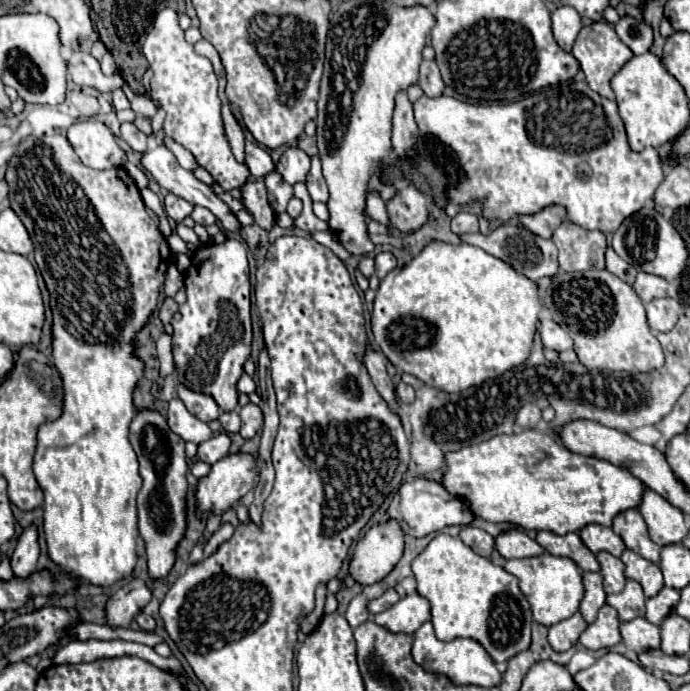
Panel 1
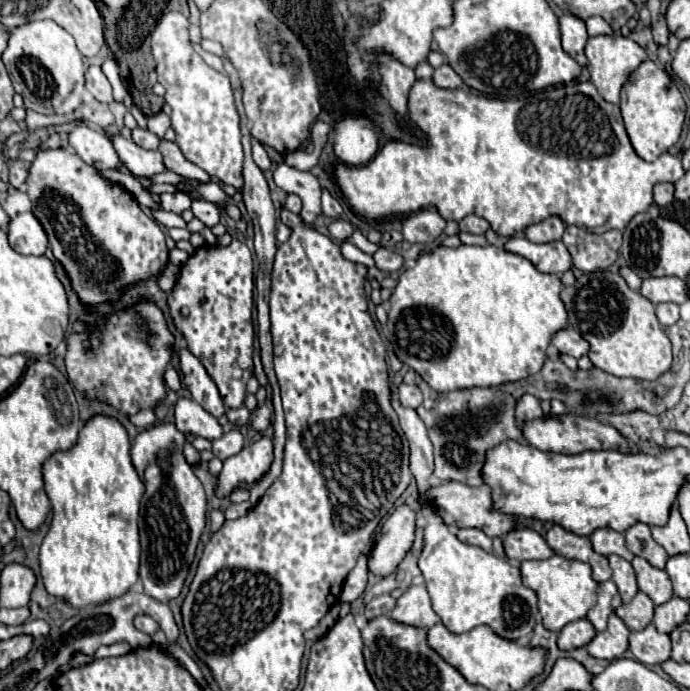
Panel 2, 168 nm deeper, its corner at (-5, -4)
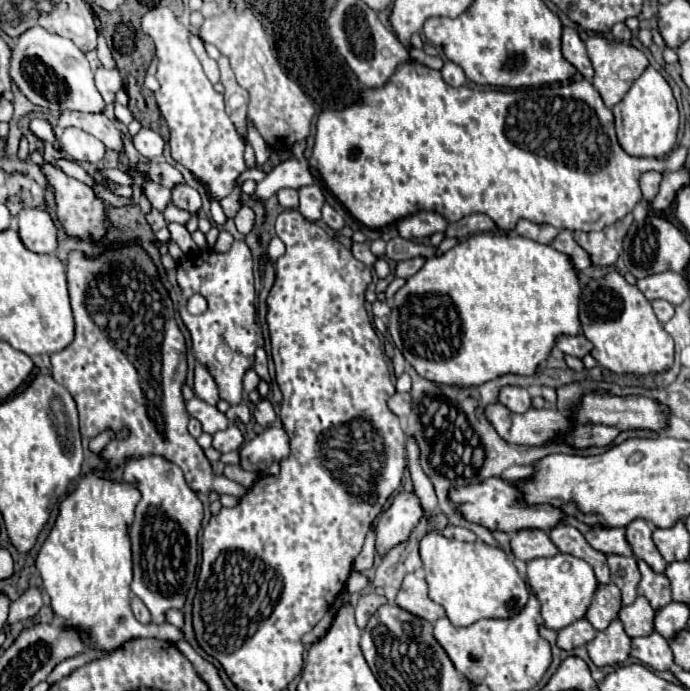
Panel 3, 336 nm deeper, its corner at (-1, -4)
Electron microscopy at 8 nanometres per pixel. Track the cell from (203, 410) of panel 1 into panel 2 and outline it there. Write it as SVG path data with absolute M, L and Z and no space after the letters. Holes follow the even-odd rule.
M187 347L179 349L179 365L181 365L181 373L183 373L183 385L189 389L191 397L199 405L203 405L203 409L207 409L207 413L211 413L213 417L221 417L225 413L225 405L217 391L217 385L207 375L207 371L199 363L199 359L189 353Z

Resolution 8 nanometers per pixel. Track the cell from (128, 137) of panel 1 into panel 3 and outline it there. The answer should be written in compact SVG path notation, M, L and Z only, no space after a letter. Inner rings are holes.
M141 129L135 137L133 137L133 145L135 149L147 157L147 159L155 159L163 153L163 147L165 147L165 141L161 139L159 133L151 131L151 129Z

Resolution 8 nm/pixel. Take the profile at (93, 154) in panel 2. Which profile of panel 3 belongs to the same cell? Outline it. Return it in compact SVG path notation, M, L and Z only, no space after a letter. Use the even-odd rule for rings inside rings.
M75 127L65 129L63 135L59 137L59 143L77 161L99 163L105 155L105 145L97 137L85 133L81 129L75 129Z

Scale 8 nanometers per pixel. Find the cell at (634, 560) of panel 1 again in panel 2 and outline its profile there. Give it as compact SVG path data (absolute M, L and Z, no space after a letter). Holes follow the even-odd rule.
M635 557L631 563L633 563L635 575L637 575L639 589L643 593L647 593L655 605L661 605L673 597L669 575L663 569L655 569L643 557Z

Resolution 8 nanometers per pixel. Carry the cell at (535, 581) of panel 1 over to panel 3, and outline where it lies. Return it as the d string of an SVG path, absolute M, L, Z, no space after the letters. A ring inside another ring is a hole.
M565 553L529 561L527 563L527 581L541 601L541 617L545 621L545 627L555 629L555 631L585 617L585 613L591 605L591 599L595 595L595 589L599 585L595 579L595 573L587 561L573 557L573 555L565 555Z

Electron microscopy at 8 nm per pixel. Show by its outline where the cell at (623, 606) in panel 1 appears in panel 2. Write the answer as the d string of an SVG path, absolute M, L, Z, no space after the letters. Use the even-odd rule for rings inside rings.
M639 591L639 593L633 597L633 601L623 603L621 607L617 607L615 613L623 619L623 623L625 623L631 631L639 631L639 629L643 629L645 625L651 623L651 619L653 619L653 609L655 609L653 601L651 601L645 593Z

